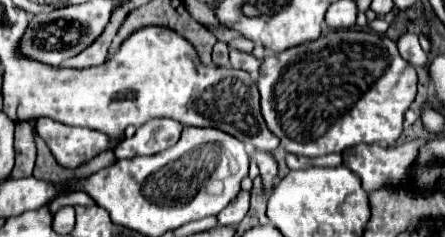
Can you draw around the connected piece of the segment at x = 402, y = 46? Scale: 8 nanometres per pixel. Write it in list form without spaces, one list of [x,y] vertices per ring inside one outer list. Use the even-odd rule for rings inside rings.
[[[408,32],[408,34],[400,36],[400,40],[398,40],[398,50],[400,50],[402,58],[406,58],[406,62],[410,62],[412,66],[428,68],[428,56],[426,56],[426,52],[422,50],[416,34]]]

